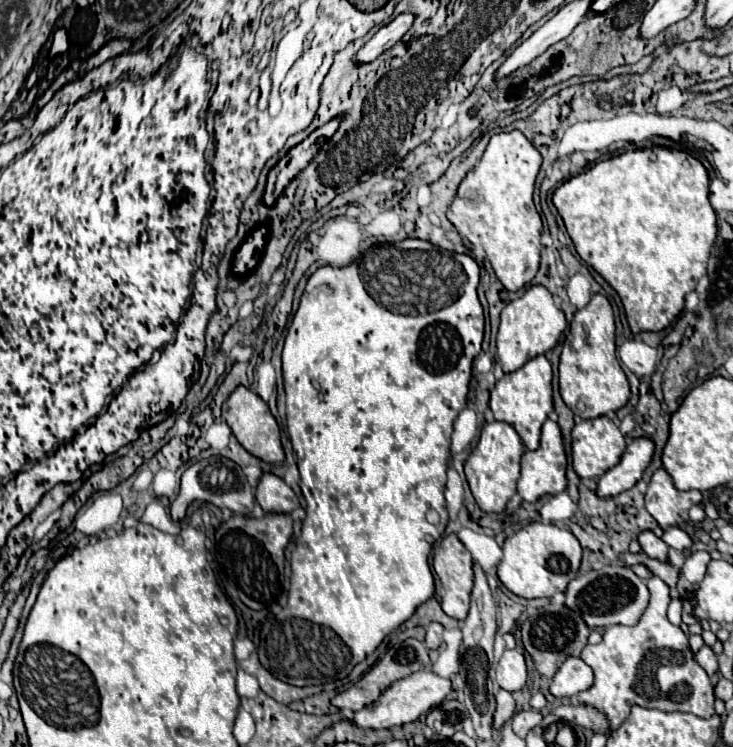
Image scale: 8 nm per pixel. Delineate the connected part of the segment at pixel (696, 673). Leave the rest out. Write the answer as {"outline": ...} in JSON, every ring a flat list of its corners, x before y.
{"outline":[[650,576,646,580,650,590,650,604,638,626,610,626,604,630,600,644,588,644,580,658,594,670,594,686,578,694,580,704,590,704,608,720,608,730,616,730,630,714,632,706,656,708,662,712,690,712,700,718,714,714,712,682,704,668,696,662,688,646,688,636,668,622,666,610,670,604,668,586]]}

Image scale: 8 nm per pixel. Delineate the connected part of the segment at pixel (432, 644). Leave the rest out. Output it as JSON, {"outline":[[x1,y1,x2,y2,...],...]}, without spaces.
{"outline":[[432,622,426,630,426,646,430,650,436,650,440,644,442,644,442,632,444,632,444,626,438,624,438,622]]}

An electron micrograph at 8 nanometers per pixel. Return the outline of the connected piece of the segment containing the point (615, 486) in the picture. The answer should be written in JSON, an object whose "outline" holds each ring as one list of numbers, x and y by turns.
{"outline":[[644,436,630,440,630,444,626,446,626,452,622,454,620,464,610,468,598,480,596,494,602,498,610,498,620,492,630,490,642,478,644,470,652,462,652,454,654,454,652,440,648,440]]}

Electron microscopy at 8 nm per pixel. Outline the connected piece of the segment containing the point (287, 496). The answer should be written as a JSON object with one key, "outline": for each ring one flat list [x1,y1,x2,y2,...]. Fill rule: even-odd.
{"outline":[[264,474,256,488,256,502,262,506,264,512,284,512,290,514,294,508,300,506,298,496,292,488,274,474]]}

